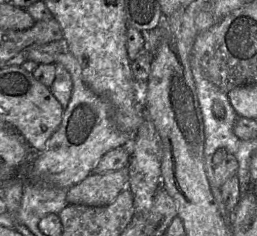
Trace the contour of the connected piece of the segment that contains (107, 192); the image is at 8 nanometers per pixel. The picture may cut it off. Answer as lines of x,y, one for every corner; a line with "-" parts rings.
127,167
106,173
92,172
78,184
68,189
68,204
106,206
127,188

